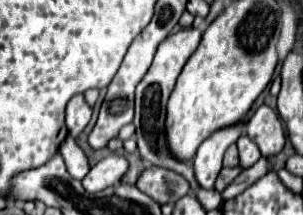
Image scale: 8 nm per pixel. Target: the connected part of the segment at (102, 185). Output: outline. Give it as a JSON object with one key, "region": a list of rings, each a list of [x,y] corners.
{"region":[[[109,154],[105,160],[97,162],[91,172],[83,178],[83,188],[89,194],[96,194],[99,190],[105,190],[107,186],[113,186],[121,180],[121,176],[127,170],[127,160],[117,154]]]}

